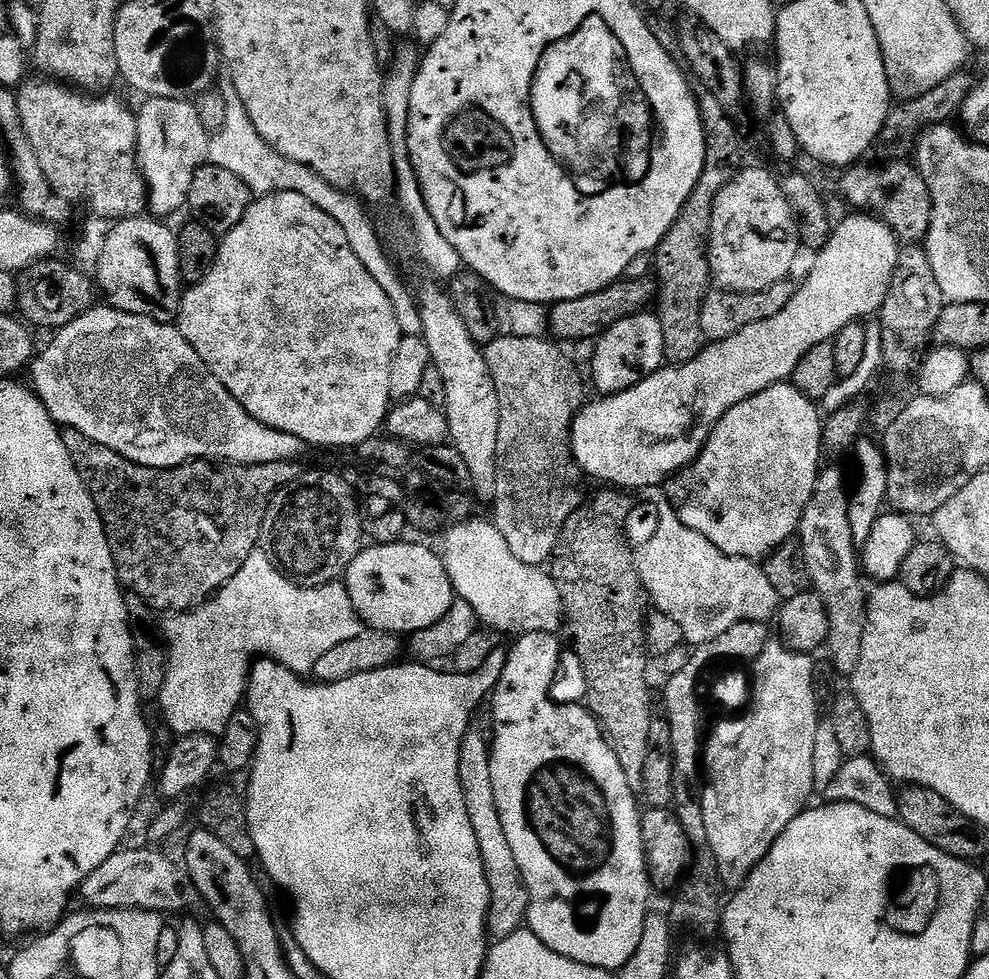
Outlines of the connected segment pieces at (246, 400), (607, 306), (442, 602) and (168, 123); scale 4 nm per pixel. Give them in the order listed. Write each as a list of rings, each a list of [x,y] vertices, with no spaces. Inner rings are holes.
[[[275,192],[269,196],[253,199],[252,205],[246,210],[242,222],[234,226],[219,241],[220,249],[216,255],[214,266],[202,282],[191,285],[183,293],[180,302],[178,327],[180,333],[198,350],[198,358],[210,366],[214,378],[234,394],[234,398],[258,422],[270,426],[274,430],[282,430],[286,434],[294,434],[302,438],[305,445],[317,444],[320,448],[352,448],[359,449],[362,442],[373,439],[376,432],[385,427],[388,409],[394,401],[390,394],[390,366],[394,366],[394,353],[398,350],[402,339],[398,330],[398,318],[394,318],[394,306],[390,306],[390,298],[386,298],[386,290],[374,282],[374,274],[362,266],[362,258],[350,250],[350,238],[310,198],[302,198],[297,192]]]
[[[621,278],[616,283],[598,290],[594,294],[586,294],[586,298],[570,298],[569,300],[559,300],[551,305],[548,311],[548,329],[557,341],[573,342],[580,339],[597,339],[610,326],[622,322],[631,316],[641,315],[644,308],[653,303],[654,284],[651,279],[627,280]]]
[[[404,543],[365,547],[342,577],[354,610],[371,631],[411,634],[426,630],[446,615],[454,601],[443,559],[424,544]]]
[[[154,97],[138,108],[138,150],[140,168],[148,183],[148,208],[156,218],[169,218],[190,198],[196,171],[209,159],[210,133],[202,126],[198,110],[191,99]]]

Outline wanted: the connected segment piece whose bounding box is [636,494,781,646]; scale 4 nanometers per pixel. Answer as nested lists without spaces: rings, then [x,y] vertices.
[[[660,494],[656,500],[656,529],[652,532],[652,537],[645,542],[641,548],[638,548],[636,556],[636,569],[640,572],[640,577],[644,583],[644,591],[647,599],[654,603],[655,611],[666,614],[670,618],[674,618],[674,622],[678,622],[678,626],[682,626],[682,634],[685,641],[689,645],[699,646],[710,642],[714,638],[718,638],[718,634],[726,634],[726,630],[730,630],[730,626],[734,626],[738,622],[746,622],[747,620],[771,621],[777,615],[778,605],[781,603],[780,595],[774,590],[774,586],[770,586],[770,578],[766,578],[763,567],[755,560],[747,560],[744,556],[731,556],[722,550],[718,550],[718,546],[714,546],[714,542],[710,542],[710,538],[706,538],[702,534],[698,534],[698,530],[690,530],[690,526],[686,526],[679,518],[675,510],[672,509],[672,503],[668,501],[667,495]]]

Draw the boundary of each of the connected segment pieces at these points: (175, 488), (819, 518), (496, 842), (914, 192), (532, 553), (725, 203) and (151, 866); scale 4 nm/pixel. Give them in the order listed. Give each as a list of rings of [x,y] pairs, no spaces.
[[[64,428],[62,435],[66,450],[70,450],[70,458],[78,470],[78,474],[82,474],[82,482],[86,482],[86,486],[98,506],[98,514],[102,518],[106,538],[110,542],[116,577],[120,579],[121,585],[128,592],[136,592],[138,598],[142,598],[149,608],[160,614],[191,612],[199,604],[205,604],[207,600],[211,600],[226,582],[230,582],[230,578],[234,578],[234,574],[238,574],[238,570],[242,570],[246,558],[250,558],[250,554],[257,551],[260,543],[260,527],[264,521],[269,500],[279,488],[297,480],[302,471],[301,465],[295,460],[266,462],[265,464],[229,464],[215,460],[189,460],[187,464],[179,464],[173,468],[147,468],[138,462],[130,462],[122,454],[118,454],[106,446],[95,444],[90,438],[86,438],[73,428]]]
[[[825,467],[816,480],[814,494],[803,512],[798,529],[802,563],[818,596],[823,598],[827,614],[829,659],[835,671],[850,676],[861,657],[862,634],[865,630],[867,593],[862,586],[862,568],[858,545],[853,542],[849,520],[849,489],[843,474],[836,468]]]
[[[469,730],[462,738],[462,746],[458,754],[458,778],[462,782],[462,794],[466,798],[466,814],[470,814],[470,826],[474,826],[474,838],[478,838],[478,850],[482,854],[482,862],[486,870],[486,882],[490,890],[488,903],[488,922],[486,932],[489,937],[501,940],[525,927],[528,919],[528,891],[524,885],[522,874],[518,870],[518,862],[514,862],[514,850],[510,850],[510,842],[506,839],[506,830],[502,830],[502,814],[498,814],[498,802],[494,798],[494,778],[490,778],[490,762],[492,750],[487,735]]]
[[[868,162],[852,166],[843,173],[840,188],[844,196],[853,204],[853,209],[871,214],[881,220],[896,239],[908,246],[916,246],[927,237],[932,217],[930,190],[922,174],[912,162],[884,162],[881,168],[871,168]]]
[[[501,334],[496,337],[494,342],[490,342],[484,348],[484,357],[488,363],[490,374],[494,378],[494,386],[498,390],[498,402],[500,403],[500,421],[498,422],[498,490],[494,507],[496,507],[496,516],[494,515],[494,523],[496,528],[502,534],[502,538],[506,538],[506,546],[510,546],[510,554],[514,554],[514,558],[518,558],[527,564],[544,566],[551,561],[552,554],[556,550],[556,543],[560,537],[562,526],[566,526],[566,522],[570,518],[570,514],[574,514],[576,509],[582,503],[582,495],[580,496],[580,480],[582,481],[582,473],[576,459],[570,454],[569,440],[572,430],[572,420],[576,413],[584,407],[586,397],[584,397],[584,380],[580,377],[581,369],[573,363],[571,355],[567,351],[560,349],[559,343],[553,342],[548,338],[538,337],[516,337],[511,334]]]
[[[745,167],[724,187],[722,194],[718,194],[718,202],[714,202],[714,218],[710,222],[708,239],[712,284],[722,292],[766,290],[766,286],[774,286],[774,282],[782,282],[793,275],[792,267],[799,252],[802,252],[800,225],[790,210],[790,202],[786,202],[782,194],[779,179],[775,175],[772,177],[764,168]]]
[[[127,848],[118,850],[113,856],[106,858],[106,862],[102,862],[102,866],[98,866],[98,870],[94,870],[94,874],[90,874],[80,885],[79,895],[84,895],[84,900],[88,903],[85,905],[89,909],[137,908],[140,912],[169,914],[168,912],[184,911],[188,912],[184,914],[192,914],[196,907],[201,907],[200,891],[192,885],[192,879],[181,865],[179,868],[170,857],[163,856],[152,848]]]

